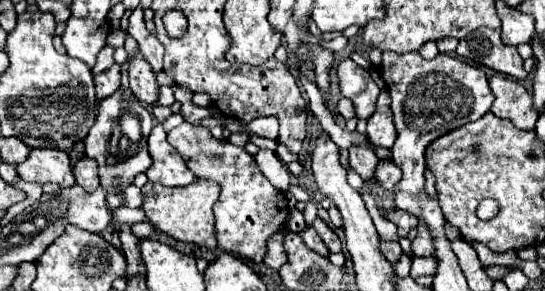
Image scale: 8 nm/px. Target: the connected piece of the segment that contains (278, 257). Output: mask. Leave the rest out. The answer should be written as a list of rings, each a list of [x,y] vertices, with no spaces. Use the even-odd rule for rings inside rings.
[[[283,228],[283,230],[275,232],[275,234],[269,238],[269,242],[267,242],[267,256],[265,256],[265,260],[263,260],[263,264],[265,264],[267,268],[279,270],[279,266],[283,266],[283,262],[287,260],[287,258],[285,258],[285,248],[283,248],[283,240],[285,240],[285,234],[287,234],[287,232],[289,232],[289,230]]]

